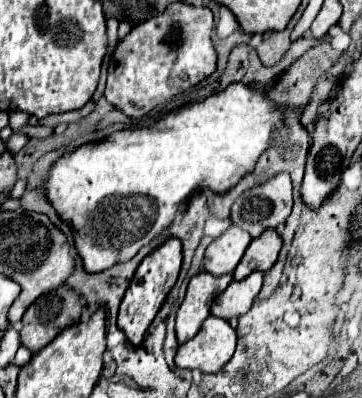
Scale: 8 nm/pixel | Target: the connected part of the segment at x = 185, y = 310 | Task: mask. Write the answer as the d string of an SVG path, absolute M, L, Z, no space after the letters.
M200 272L190 280L184 302L180 304L176 316L176 336L180 344L190 340L200 330L202 322L210 316L212 300L220 296L220 292L224 292L230 282L232 274L214 278L208 272Z

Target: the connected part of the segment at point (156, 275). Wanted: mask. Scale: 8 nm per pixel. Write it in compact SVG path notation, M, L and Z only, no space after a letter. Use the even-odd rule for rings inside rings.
M170 238L168 242L164 242L160 248L156 248L152 254L148 254L142 264L138 266L130 288L126 290L122 304L120 304L120 312L118 312L118 328L126 334L126 340L132 346L142 346L144 336L148 332L148 326L152 324L154 316L160 310L160 302L166 300L168 292L172 290L172 286L178 280L178 272L180 272L180 264L182 264L182 246L180 240Z

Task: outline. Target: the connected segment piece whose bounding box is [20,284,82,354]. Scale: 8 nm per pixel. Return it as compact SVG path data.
M62 284L60 288L40 296L24 314L20 340L22 344L36 354L48 346L64 328L76 326L82 314L80 296Z

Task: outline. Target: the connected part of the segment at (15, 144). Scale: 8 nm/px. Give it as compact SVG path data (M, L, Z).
M14 132L7 141L7 149L12 153L17 153L28 143L29 139L27 135Z

